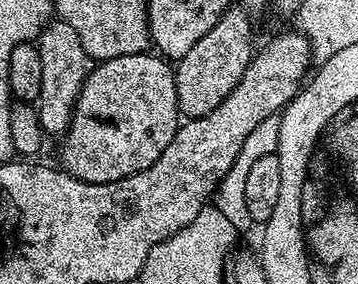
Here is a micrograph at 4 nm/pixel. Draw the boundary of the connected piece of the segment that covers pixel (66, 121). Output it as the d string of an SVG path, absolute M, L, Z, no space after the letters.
M57 18L51 19L45 30L40 33L36 47L40 54L40 94L36 101L40 114L40 126L47 137L58 138L70 129L74 107L90 73L92 61L88 50L84 50L76 30L72 30L72 26L68 26Z

